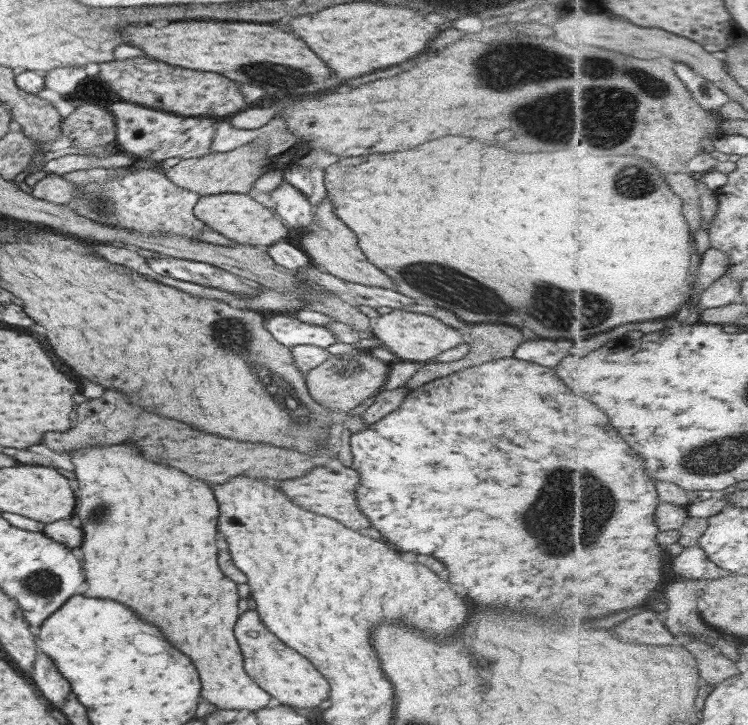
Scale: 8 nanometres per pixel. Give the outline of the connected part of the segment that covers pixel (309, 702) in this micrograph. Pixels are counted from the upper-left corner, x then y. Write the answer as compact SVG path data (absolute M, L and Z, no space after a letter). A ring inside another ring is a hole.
M248 610L240 616L236 624L236 638L244 654L244 668L262 686L271 697L280 705L291 706L293 709L311 708L318 706L328 698L328 682L322 678L322 674L302 656L289 646L278 642L270 630L260 622L256 610Z

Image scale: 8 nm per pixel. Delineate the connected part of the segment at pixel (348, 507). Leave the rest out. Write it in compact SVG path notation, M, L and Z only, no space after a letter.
M324 465L310 469L306 476L300 476L294 480L271 481L270 483L275 486L282 486L282 492L294 504L302 506L304 510L310 510L310 512L316 512L322 516L330 516L352 530L362 530L362 528L370 528L370 522L356 504L357 498L354 490L356 490L359 482L360 475L353 467L330 468Z

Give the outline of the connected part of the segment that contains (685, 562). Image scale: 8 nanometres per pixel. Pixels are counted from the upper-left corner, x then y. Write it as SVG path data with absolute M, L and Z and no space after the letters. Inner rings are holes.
M700 544L684 547L683 551L675 557L672 570L684 578L695 578L696 580L712 581L725 576L732 576L731 570L718 566Z

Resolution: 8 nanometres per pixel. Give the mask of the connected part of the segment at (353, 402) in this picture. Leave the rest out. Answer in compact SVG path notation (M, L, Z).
M358 350L344 355L331 355L322 364L306 373L309 395L325 408L348 412L378 390L383 389L390 372L390 364Z

